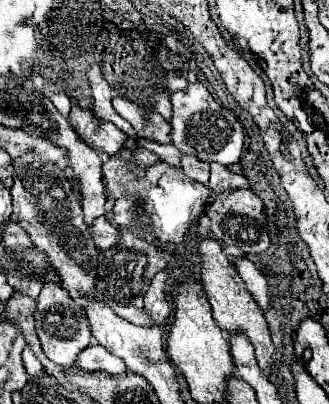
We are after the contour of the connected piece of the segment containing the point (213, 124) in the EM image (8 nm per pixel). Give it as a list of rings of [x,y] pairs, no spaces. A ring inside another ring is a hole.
[[[195,81],[189,83],[185,91],[177,91],[171,95],[171,105],[173,105],[173,129],[171,129],[171,139],[173,145],[183,153],[183,155],[193,155],[199,161],[207,163],[239,163],[243,157],[243,127],[235,119],[235,115],[219,105],[211,93],[205,89],[203,83]]]

